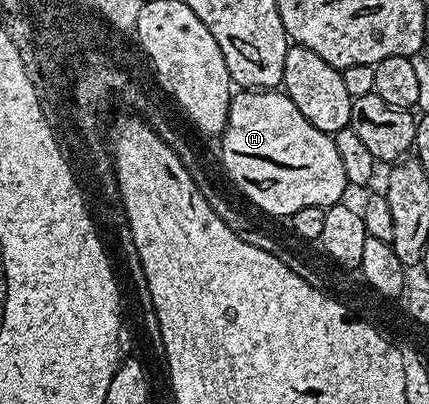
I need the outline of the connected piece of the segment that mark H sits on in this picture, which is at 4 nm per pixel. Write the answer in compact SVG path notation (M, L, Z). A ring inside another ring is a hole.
M242 89L231 98L228 109L228 125L222 130L222 167L230 179L246 194L250 203L255 203L270 215L295 215L300 209L309 207L333 207L343 202L342 194L348 191L344 177L344 165L340 165L340 153L336 153L333 138L327 132L316 129L292 105L292 101L281 90L251 91Z

